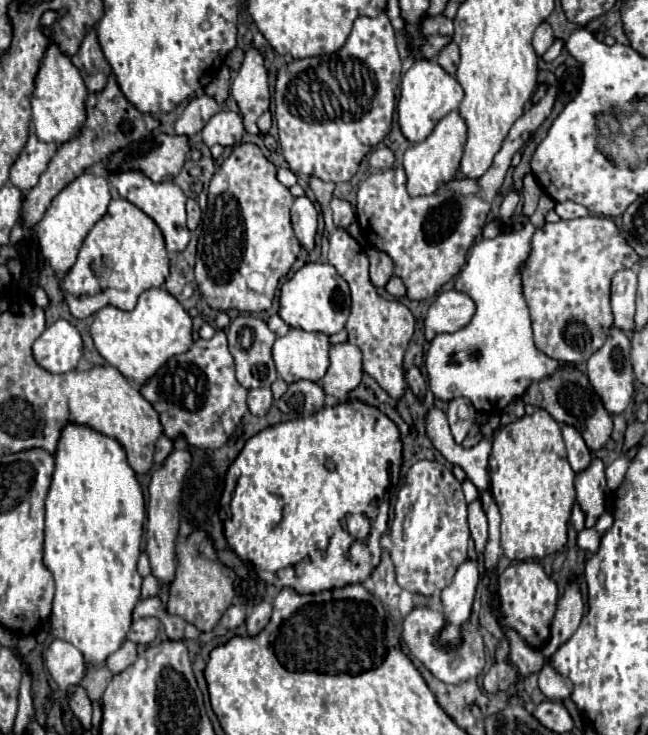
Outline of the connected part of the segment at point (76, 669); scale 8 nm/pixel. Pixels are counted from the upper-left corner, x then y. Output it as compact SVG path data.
M53 640L45 650L45 664L49 662L49 674L57 682L59 690L67 690L69 686L79 684L85 672L85 660L73 644L65 640Z

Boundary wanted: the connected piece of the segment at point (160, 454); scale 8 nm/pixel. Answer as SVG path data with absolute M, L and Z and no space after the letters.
M161 436L157 440L157 446L155 446L155 456L153 456L153 462L155 464L163 464L165 458L173 452L173 440L167 438L167 436Z

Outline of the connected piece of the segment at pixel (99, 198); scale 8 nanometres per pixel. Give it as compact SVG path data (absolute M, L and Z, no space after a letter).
M89 172L77 176L51 200L51 206L47 208L43 220L37 224L37 238L39 238L41 254L51 262L51 268L55 270L57 278L63 278L65 272L75 264L83 238L93 228L93 224L107 212L109 200L111 200L111 192L109 192L107 178L93 176Z

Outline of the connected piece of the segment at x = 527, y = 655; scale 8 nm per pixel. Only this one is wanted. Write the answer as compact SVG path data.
M505 630L505 636L507 636L509 642L511 642L511 660L513 660L513 664L517 666L521 678L527 678L527 676L531 676L533 672L539 672L539 670L543 668L545 658L543 658L541 652L529 648L529 646L517 636L517 632L513 632L513 630Z

